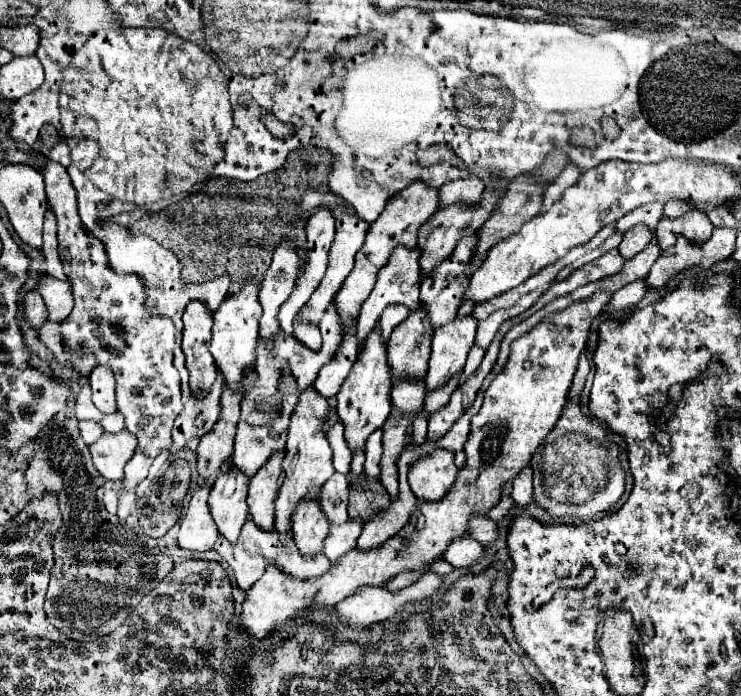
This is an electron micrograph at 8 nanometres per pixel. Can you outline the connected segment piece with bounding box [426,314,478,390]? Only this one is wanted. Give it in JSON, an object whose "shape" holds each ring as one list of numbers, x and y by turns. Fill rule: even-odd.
{"shape":[[456,316,452,322,438,328,432,338,430,368,426,372,426,388,434,390,464,368,466,356,474,346,478,320,470,316]]}

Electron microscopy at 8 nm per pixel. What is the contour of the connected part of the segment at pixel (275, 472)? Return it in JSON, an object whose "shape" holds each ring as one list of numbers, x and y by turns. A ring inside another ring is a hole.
{"shape":[[276,452,268,464,264,464,250,480,248,506,252,520,262,530,272,530,274,526,274,500,278,496,278,478,282,474,284,452]]}

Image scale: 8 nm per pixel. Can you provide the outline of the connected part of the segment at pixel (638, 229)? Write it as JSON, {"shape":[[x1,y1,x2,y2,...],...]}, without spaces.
{"shape":[[636,224,634,228,630,228,630,230,624,234,618,250,620,250,620,254,622,254,624,258,632,258,632,256,638,254,640,250,644,250,652,238,654,238,654,232,652,232,646,224]]}

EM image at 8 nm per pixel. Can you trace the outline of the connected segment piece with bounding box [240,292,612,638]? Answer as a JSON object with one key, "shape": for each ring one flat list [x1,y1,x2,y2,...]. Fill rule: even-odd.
{"shape":[[596,292,596,296,590,296,588,300,576,300,576,304,568,306,564,312,554,312,536,324,532,332,512,342,512,356,508,358,504,372,494,376,484,394,480,412,472,418,470,436,464,446,466,464,458,470,456,484,444,498,442,520,428,520,418,510,392,540,370,550,360,550,356,546,340,556,338,562,316,580,292,580,288,572,280,572,276,564,270,564,264,576,248,590,242,606,242,628,256,638,264,638,274,632,282,620,296,618,298,610,312,604,334,606,364,584,384,586,386,580,404,570,418,570,428,562,442,558,446,546,454,538,466,536,468,516,476,512,486,514,488,508,498,504,502,484,514,480,554,428,566,404,566,394,576,374,580,354,586,348,590,324,598,318,610,298,612,292]]}

